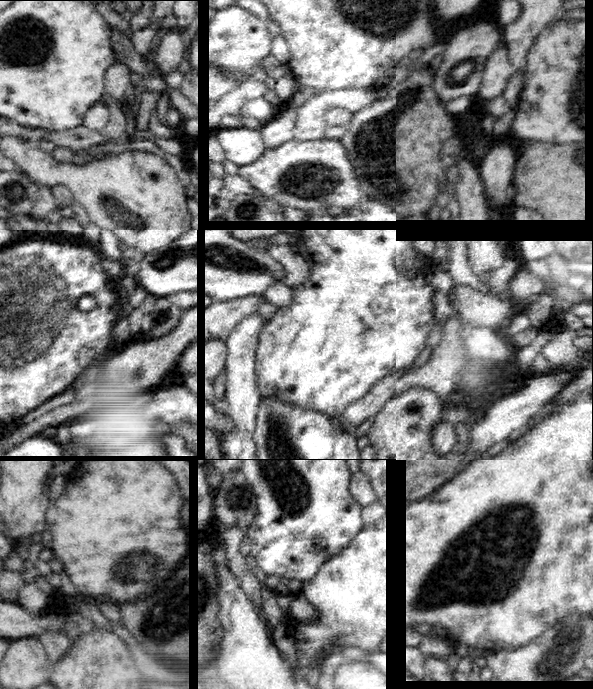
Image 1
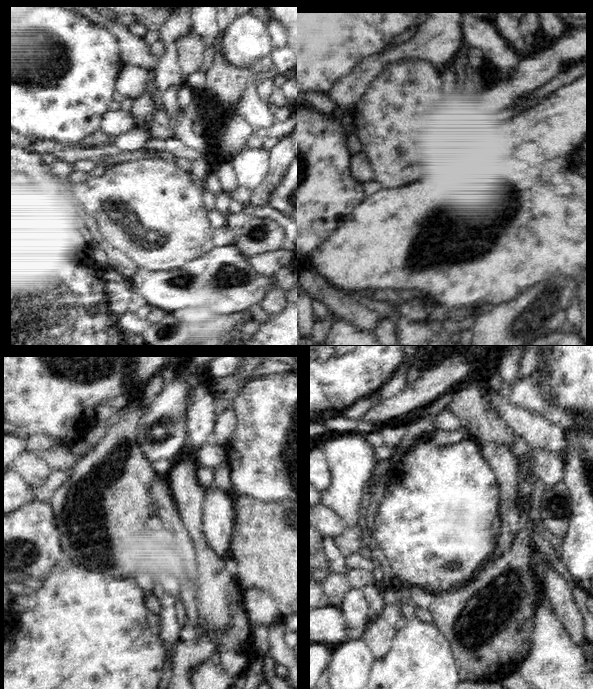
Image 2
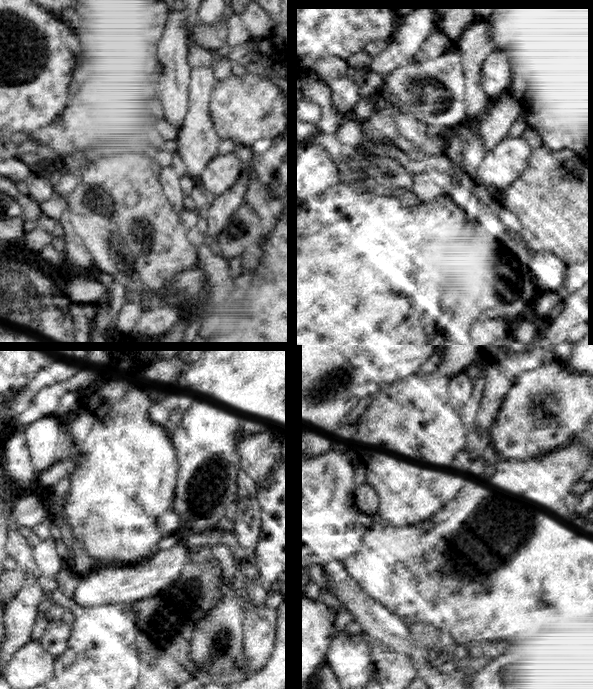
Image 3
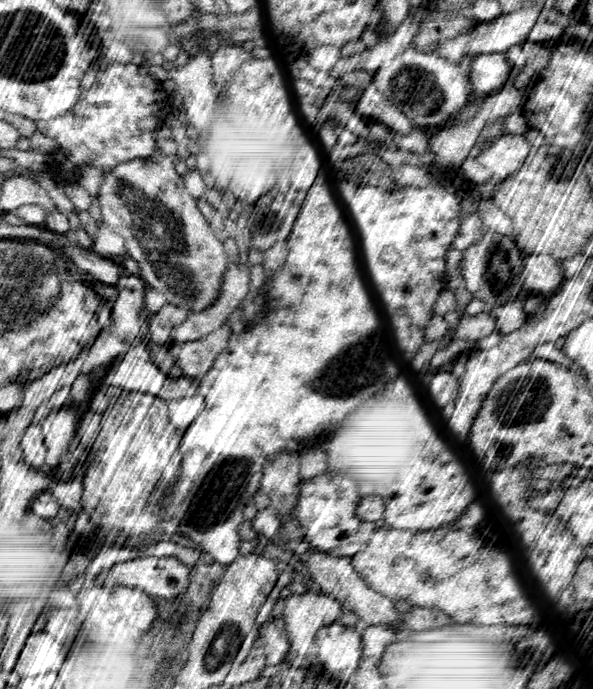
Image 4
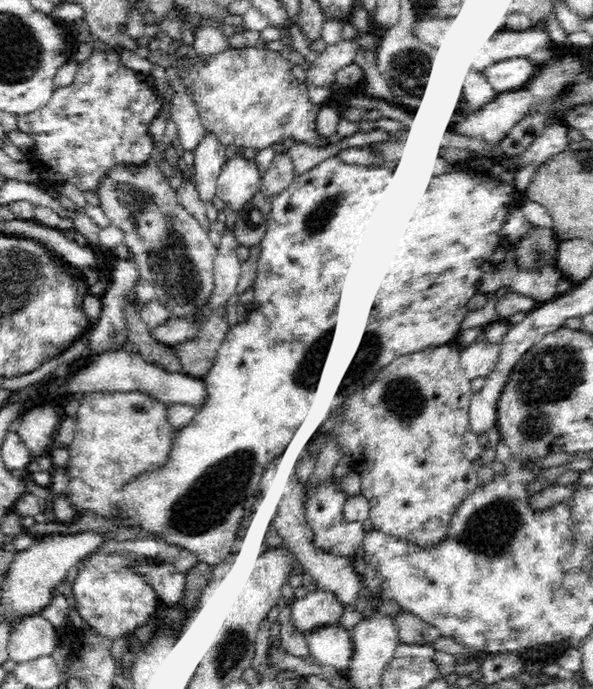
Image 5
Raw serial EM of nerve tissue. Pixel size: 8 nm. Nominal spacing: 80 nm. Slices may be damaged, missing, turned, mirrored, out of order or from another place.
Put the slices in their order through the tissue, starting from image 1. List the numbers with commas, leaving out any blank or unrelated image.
1, 2, 3, 4, 5

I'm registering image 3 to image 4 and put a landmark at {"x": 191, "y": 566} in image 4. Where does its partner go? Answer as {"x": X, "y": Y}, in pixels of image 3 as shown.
{"x": 185, "y": 563}

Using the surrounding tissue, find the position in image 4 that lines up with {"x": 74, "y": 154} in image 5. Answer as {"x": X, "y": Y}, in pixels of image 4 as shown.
{"x": 87, "y": 158}

